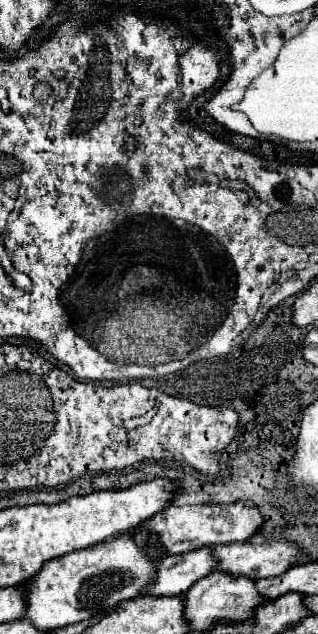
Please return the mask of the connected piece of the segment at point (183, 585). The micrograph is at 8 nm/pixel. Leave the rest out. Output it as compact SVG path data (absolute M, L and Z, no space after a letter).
M196 549L184 555L168 555L160 561L156 577L144 587L142 595L174 597L184 593L194 581L206 577L216 569L210 549Z

